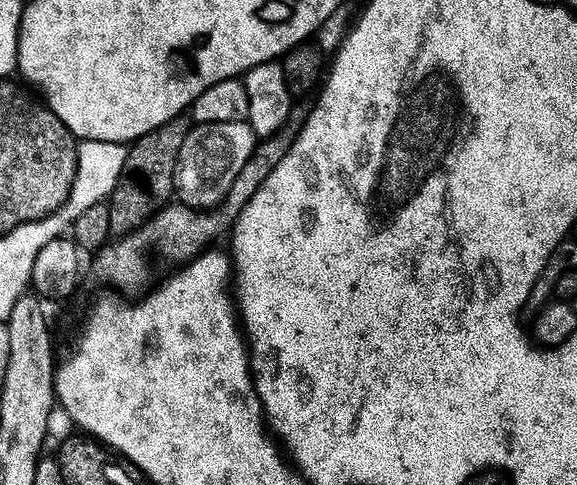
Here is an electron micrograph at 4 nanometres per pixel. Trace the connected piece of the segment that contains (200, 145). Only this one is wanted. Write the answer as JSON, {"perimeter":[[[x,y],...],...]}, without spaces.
{"perimeter":[[[246,120],[195,124],[188,132],[175,163],[178,199],[200,210],[207,210],[218,204],[229,186],[233,186],[233,178],[241,174],[241,166],[249,162],[256,143],[256,134]]]}

